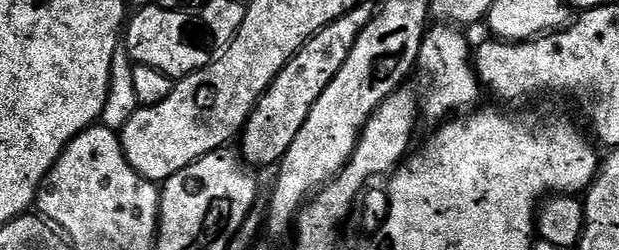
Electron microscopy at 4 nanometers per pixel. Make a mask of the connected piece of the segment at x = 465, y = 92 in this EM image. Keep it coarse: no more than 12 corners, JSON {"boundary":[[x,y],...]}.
{"boundary":[[435,22],[417,65],[421,112],[434,122],[480,103],[473,48]]}

